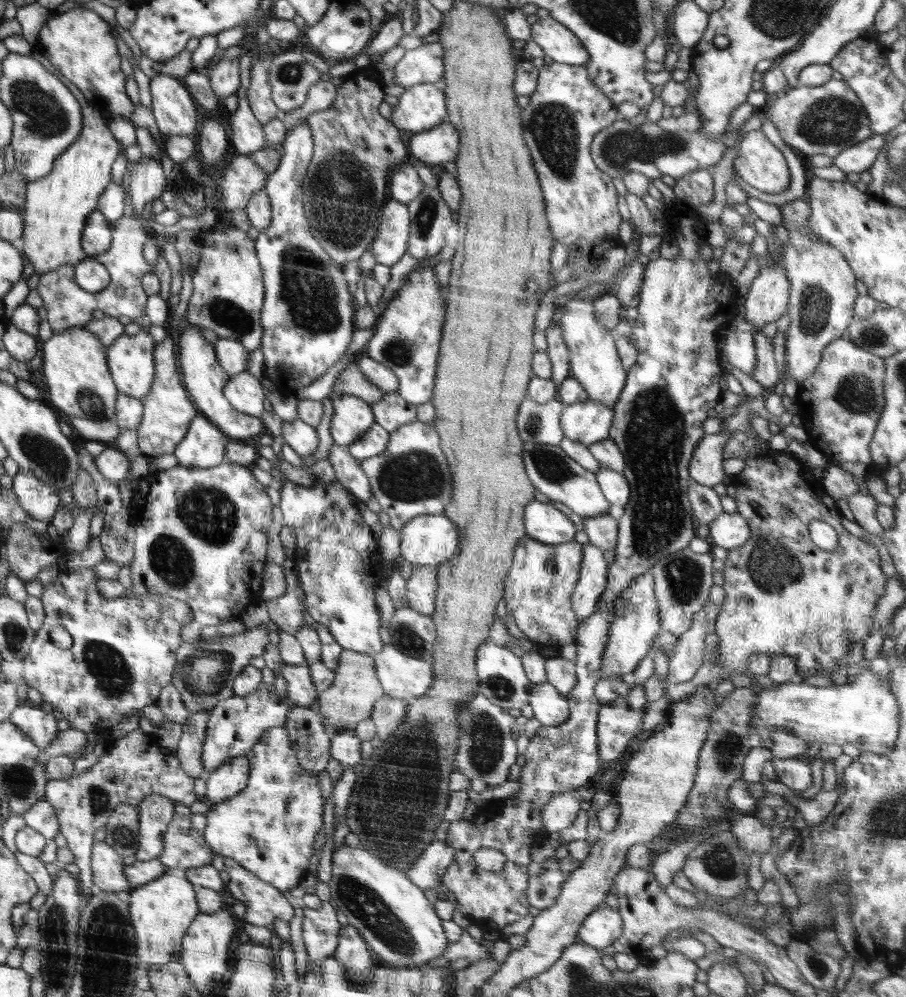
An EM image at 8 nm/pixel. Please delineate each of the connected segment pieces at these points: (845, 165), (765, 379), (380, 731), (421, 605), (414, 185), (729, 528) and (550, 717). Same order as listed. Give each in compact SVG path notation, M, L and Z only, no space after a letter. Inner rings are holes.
M887 134L873 135L859 144L842 150L841 154L834 158L833 164L847 175L850 172L862 173L869 170L876 160L876 156L887 147L886 136Z
M754 332L756 348L755 372L750 376L768 391L774 388L778 380L778 368L774 358L772 341L762 332Z
M388 695L375 703L370 719L374 721L375 733L378 738L386 741L395 733L404 720L409 703Z
M415 566L406 587L410 608L422 615L432 616L436 610L434 605L438 590L437 568L434 566Z
M410 163L393 170L388 184L388 197L409 206L420 194L423 182Z
M723 512L709 524L711 546L719 546L727 551L744 546L750 538L750 527L740 514Z
M547 681L544 684L531 686L528 704L532 706L536 720L539 720L544 726L557 725L569 717L567 699Z

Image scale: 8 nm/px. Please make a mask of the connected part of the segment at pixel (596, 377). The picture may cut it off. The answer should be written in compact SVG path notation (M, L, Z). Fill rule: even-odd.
M594 298L572 299L565 303L564 315L560 318L564 342L568 345L571 376L578 379L589 400L603 402L614 408L625 387L627 370L622 366L616 345L614 331L602 326L595 317Z

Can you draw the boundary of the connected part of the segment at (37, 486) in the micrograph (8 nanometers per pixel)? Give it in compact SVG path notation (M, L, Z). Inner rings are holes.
M19 470L18 474L13 477L14 492L18 495L19 505L26 510L31 517L42 522L51 522L52 518L56 516L56 512L60 505L58 493L53 489L51 484L41 481L37 476L31 472Z

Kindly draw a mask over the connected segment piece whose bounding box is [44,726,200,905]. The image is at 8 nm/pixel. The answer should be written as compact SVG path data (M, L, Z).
M136 726L122 738L109 743L105 753L82 774L73 773L67 780L47 780L44 798L54 806L60 833L75 856L74 863L80 868L84 905L92 894L90 850L95 843L94 832L106 824L108 816L112 816L118 805L137 807L150 795L165 796L174 804L189 807L200 799L194 792L193 780L184 772L175 754L162 751L153 736Z

